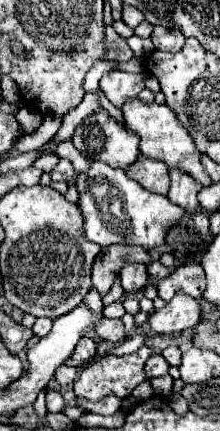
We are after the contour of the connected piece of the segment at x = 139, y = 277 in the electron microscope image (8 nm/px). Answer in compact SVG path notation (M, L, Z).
M130 263L120 273L120 285L122 285L122 289L126 293L134 293L134 291L138 291L138 289L142 289L146 285L146 277L148 277L146 265Z

